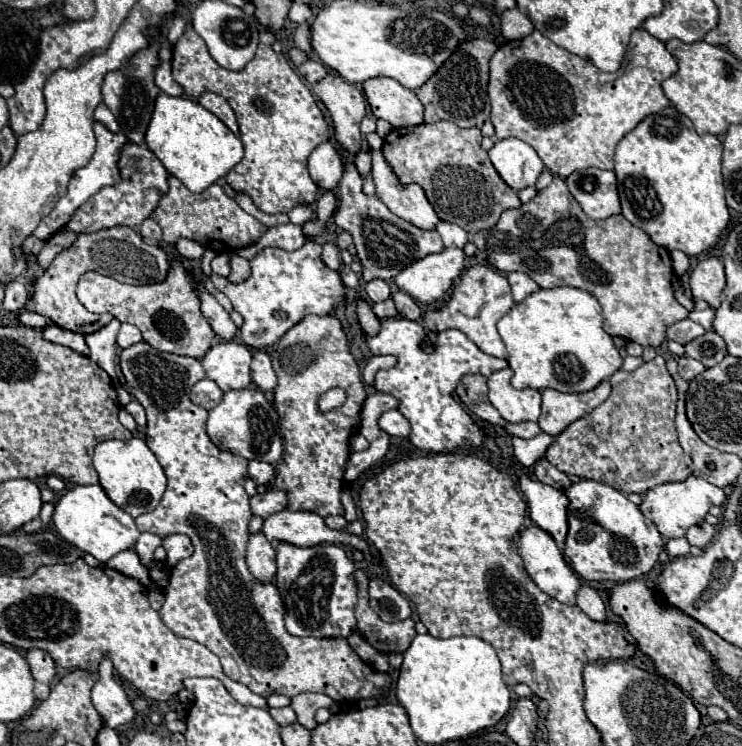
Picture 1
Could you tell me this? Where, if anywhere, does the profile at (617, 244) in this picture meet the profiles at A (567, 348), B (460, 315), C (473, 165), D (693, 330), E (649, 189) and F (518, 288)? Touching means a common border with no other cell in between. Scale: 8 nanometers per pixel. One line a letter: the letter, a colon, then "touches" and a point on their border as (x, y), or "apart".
A: touches (590, 294)
B: touches (492, 266)
C: touches (497, 220)
D: touches (671, 324)
E: touches (645, 233)
F: touches (526, 274)

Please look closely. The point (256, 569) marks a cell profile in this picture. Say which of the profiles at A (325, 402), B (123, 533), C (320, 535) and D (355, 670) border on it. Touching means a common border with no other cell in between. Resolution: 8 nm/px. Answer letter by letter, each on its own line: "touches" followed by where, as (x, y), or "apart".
A: apart
B: apart
C: touches (267, 538)
D: touches (248, 567)

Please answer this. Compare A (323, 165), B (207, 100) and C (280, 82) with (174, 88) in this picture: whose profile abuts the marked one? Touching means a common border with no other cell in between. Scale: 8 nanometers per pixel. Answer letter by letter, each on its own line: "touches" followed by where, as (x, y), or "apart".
A: apart
B: apart
C: touches (172, 73)

